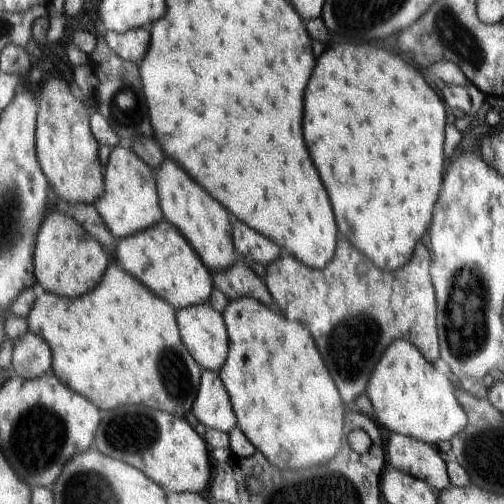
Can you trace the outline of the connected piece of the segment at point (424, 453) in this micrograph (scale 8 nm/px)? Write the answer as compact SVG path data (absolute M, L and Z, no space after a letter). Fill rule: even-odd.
M393 433L385 447L387 464L396 470L423 480L436 492L452 486L436 446Z

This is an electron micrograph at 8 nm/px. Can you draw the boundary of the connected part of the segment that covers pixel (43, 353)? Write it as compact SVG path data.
M28 331L13 341L12 366L23 379L52 374L53 357L45 339Z

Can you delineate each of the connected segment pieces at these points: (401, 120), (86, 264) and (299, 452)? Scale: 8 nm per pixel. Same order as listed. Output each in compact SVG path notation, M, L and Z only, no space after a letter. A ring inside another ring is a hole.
M334 44L320 56L312 78L308 80L302 122L308 152L330 196L338 230L381 271L393 271L404 266L412 258L416 242L422 238L426 241L426 232L443 183L446 162L442 150L444 124L446 108L418 70L406 64L400 56L376 46Z
M60 210L54 212L46 218L38 233L33 266L38 285L44 290L50 290L52 294L62 294L72 299L81 297L98 286L108 266L106 253L101 243L77 219Z
M250 297L230 299L221 315L230 340L230 354L218 373L229 394L241 433L275 469L300 470L327 464L336 456L342 442L346 406L322 364L310 332L302 328L300 322L290 322Z

